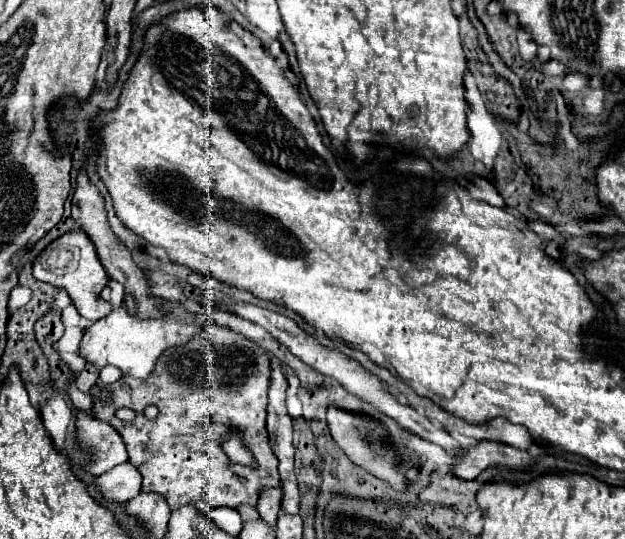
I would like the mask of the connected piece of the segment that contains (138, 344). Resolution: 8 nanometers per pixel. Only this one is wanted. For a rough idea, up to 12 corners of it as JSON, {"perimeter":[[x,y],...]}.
{"perimeter":[[178,302],[138,320],[126,306],[86,328],[78,354],[148,378],[206,320]]}

